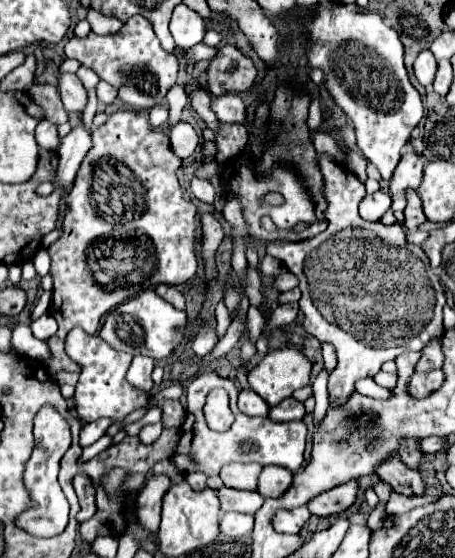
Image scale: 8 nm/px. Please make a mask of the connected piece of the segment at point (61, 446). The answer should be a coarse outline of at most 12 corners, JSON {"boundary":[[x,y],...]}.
{"boundary":[[50,405],[34,419],[24,483],[36,507],[16,525],[54,537],[68,523],[56,477],[72,441]]}

